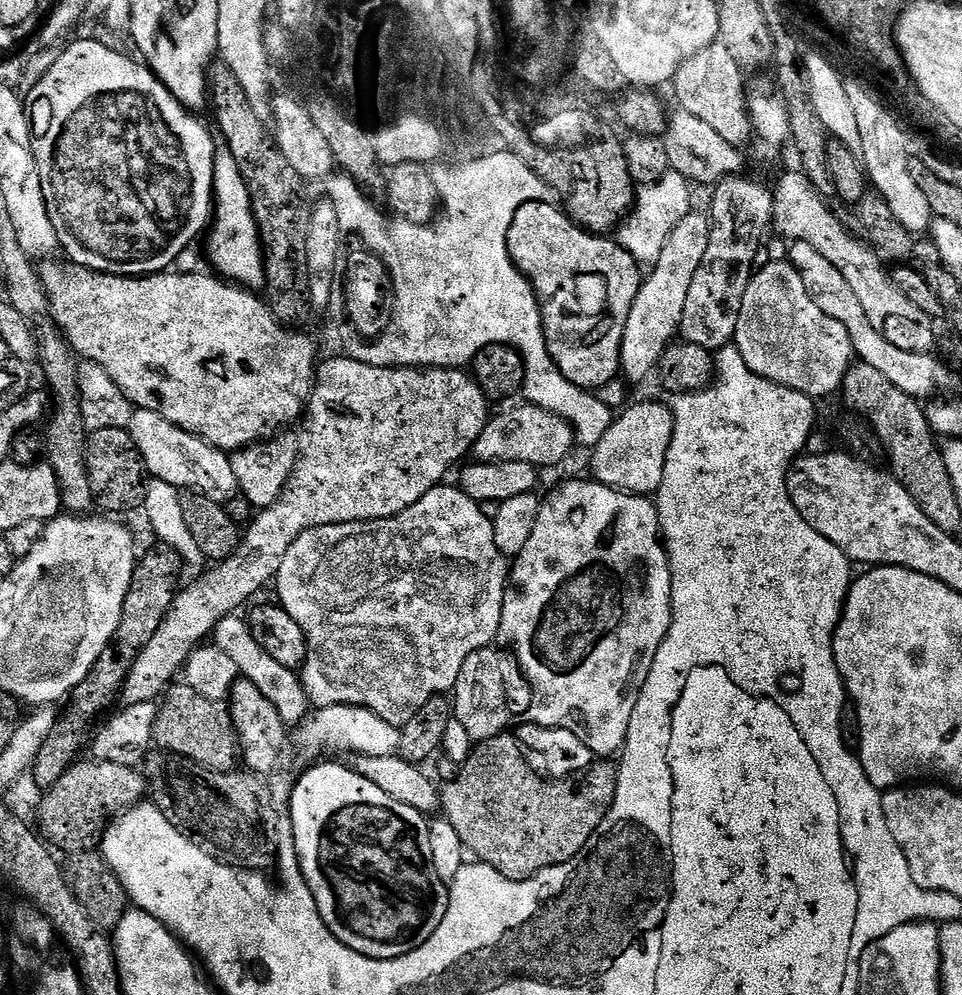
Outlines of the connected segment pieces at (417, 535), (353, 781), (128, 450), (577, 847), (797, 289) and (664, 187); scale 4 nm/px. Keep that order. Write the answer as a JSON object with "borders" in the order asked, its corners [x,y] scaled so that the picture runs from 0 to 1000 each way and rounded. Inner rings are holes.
{"borders":[[[[462,489],[448,490],[439,502],[430,505],[430,509],[400,523],[377,523],[367,527],[344,527],[323,531],[304,546],[301,553],[297,553],[285,584],[288,599],[286,602],[290,609],[297,613],[297,617],[301,617],[301,621],[306,621],[310,629],[314,629],[314,637],[318,637],[320,656],[310,678],[320,699],[321,709],[330,713],[343,710],[379,712],[393,718],[393,722],[401,726],[419,730],[426,726],[426,722],[430,722],[430,718],[435,718],[435,714],[439,714],[439,710],[443,710],[443,706],[447,706],[452,699],[469,696],[476,685],[476,677],[480,677],[484,661],[508,650],[519,640],[524,597],[530,587],[529,564],[520,556],[514,545],[511,521],[504,519],[503,511],[496,504],[489,502],[477,489]]],[[[330,767],[330,768],[328,768],[328,769],[327,769],[327,770],[324,770],[324,771],[328,771],[328,770],[330,770],[330,772],[324,772],[324,773],[322,773],[322,774],[321,774],[321,776],[316,776],[316,777],[314,777],[314,778],[313,778],[313,780],[312,780],[312,785],[311,785],[311,784],[310,784],[310,783],[309,783],[309,784],[308,784],[308,785],[307,785],[307,787],[305,787],[305,789],[304,789],[304,806],[302,806],[302,808],[300,808],[300,809],[299,809],[299,811],[298,811],[298,813],[297,813],[297,816],[298,816],[298,819],[299,819],[299,820],[300,820],[300,821],[301,821],[301,823],[302,823],[302,825],[304,825],[304,841],[305,841],[305,842],[306,842],[306,850],[307,850],[307,851],[308,851],[308,857],[309,857],[309,858],[310,858],[310,862],[311,862],[311,863],[312,863],[312,873],[313,873],[313,874],[314,874],[314,878],[315,878],[315,879],[316,879],[316,881],[317,881],[317,882],[318,882],[318,886],[319,886],[319,887],[320,887],[320,889],[321,889],[321,890],[322,890],[322,898],[326,898],[326,907],[331,907],[331,919],[332,919],[332,920],[333,920],[333,922],[334,922],[334,923],[335,923],[335,927],[339,927],[339,931],[340,931],[340,932],[341,932],[341,933],[342,933],[342,935],[343,935],[343,936],[345,936],[345,938],[346,938],[346,939],[347,939],[347,943],[351,943],[351,944],[352,944],[352,945],[353,945],[353,946],[356,946],[356,947],[357,947],[357,948],[358,948],[358,950],[359,950],[359,951],[360,951],[360,952],[361,952],[361,953],[363,953],[363,954],[364,954],[364,955],[368,955],[368,956],[369,956],[369,957],[371,957],[371,958],[372,958],[372,959],[376,959],[376,960],[377,960],[377,961],[384,961],[384,962],[385,962],[385,963],[389,963],[389,964],[390,964],[390,965],[409,965],[409,964],[410,964],[410,963],[414,963],[414,962],[415,962],[415,961],[421,961],[421,960],[422,960],[422,959],[426,959],[426,955],[435,955],[435,951],[439,951],[439,947],[443,947],[443,943],[447,943],[447,939],[451,939],[451,935],[455,935],[455,931],[459,931],[459,923],[464,923],[464,911],[465,911],[465,910],[466,910],[466,893],[467,893],[467,889],[466,889],[466,888],[465,888],[465,887],[464,887],[464,885],[462,885],[462,884],[460,884],[460,883],[459,883],[459,882],[455,882],[455,878],[454,878],[454,876],[452,876],[452,874],[451,874],[451,866],[450,866],[450,865],[449,865],[449,863],[448,863],[448,862],[447,862],[447,834],[446,834],[446,833],[445,833],[445,829],[446,829],[446,825],[445,825],[445,824],[444,824],[444,823],[443,823],[443,820],[442,820],[442,817],[439,817],[439,816],[436,816],[436,815],[435,815],[435,814],[430,814],[430,810],[422,810],[422,809],[421,809],[421,808],[419,808],[419,807],[418,807],[418,806],[410,806],[410,802],[405,802],[405,798],[400,798],[400,796],[399,796],[399,795],[397,795],[397,794],[393,794],[393,790],[389,790],[389,786],[385,786],[385,785],[384,785],[384,784],[381,784],[381,783],[380,783],[380,782],[376,782],[376,781],[375,781],[375,780],[374,780],[374,779],[372,779],[372,777],[371,777],[371,776],[369,776],[369,774],[367,774],[367,773],[366,773],[366,772],[365,772],[365,771],[363,771],[363,769],[362,769],[362,772],[361,772],[361,770],[360,770],[360,769],[358,769],[358,768],[333,768],[333,769],[332,769],[332,768],[333,768],[333,767]]],[[[107,430],[96,434],[90,439],[87,451],[87,467],[94,482],[94,492],[101,512],[112,517],[133,515],[136,511],[144,512],[154,494],[150,461],[139,448],[139,440],[128,430]]],[[[525,738],[514,744],[498,745],[485,766],[477,769],[476,775],[460,789],[457,796],[460,823],[472,830],[483,853],[490,859],[492,856],[495,859],[492,861],[498,867],[508,868],[528,884],[549,884],[552,880],[558,880],[564,872],[593,866],[593,862],[600,860],[620,837],[640,797],[641,769],[635,763],[621,763],[607,776],[590,783],[563,782],[557,772],[558,777],[549,769],[548,763],[550,761],[546,753],[535,739]]],[[[822,263],[800,264],[779,281],[775,295],[771,299],[771,312],[767,316],[763,349],[771,356],[775,368],[780,368],[784,376],[845,400],[861,398],[864,394],[872,395],[877,378],[888,365],[886,345],[884,336],[879,336],[879,328],[875,328],[875,324],[867,324],[863,316],[854,316],[854,312],[846,308],[846,299],[838,295],[838,286]]],[[[694,171],[686,184],[672,186],[664,190],[661,197],[661,210],[656,210],[651,223],[642,229],[642,243],[656,255],[666,267],[677,267],[688,255],[688,247],[696,239],[701,227],[713,219],[720,208],[719,197],[715,194],[716,182],[711,181],[704,173]]]]}

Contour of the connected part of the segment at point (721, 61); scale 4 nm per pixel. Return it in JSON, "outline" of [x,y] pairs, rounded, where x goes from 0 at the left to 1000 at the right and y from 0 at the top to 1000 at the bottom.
{"outline":[[[747,42],[740,44],[708,64],[701,77],[703,84],[703,101],[710,112],[721,115],[721,119],[730,119],[755,143],[773,147],[784,134],[780,128],[775,108],[775,80],[769,64],[759,58],[755,46]]]}

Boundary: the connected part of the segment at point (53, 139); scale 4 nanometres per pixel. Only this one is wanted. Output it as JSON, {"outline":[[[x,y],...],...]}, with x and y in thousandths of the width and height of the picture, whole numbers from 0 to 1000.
{"outline":[[[79,40],[65,53],[59,55],[58,61],[48,70],[48,74],[37,84],[28,89],[28,104],[31,106],[31,124],[33,126],[33,154],[40,167],[40,179],[43,183],[43,195],[47,199],[51,219],[59,235],[64,253],[75,261],[78,268],[94,270],[97,273],[109,273],[122,277],[148,277],[169,273],[204,240],[212,228],[217,228],[222,216],[221,187],[222,163],[227,146],[220,137],[203,121],[201,114],[186,105],[177,94],[177,90],[163,80],[157,68],[149,63],[136,60],[100,40]]]}

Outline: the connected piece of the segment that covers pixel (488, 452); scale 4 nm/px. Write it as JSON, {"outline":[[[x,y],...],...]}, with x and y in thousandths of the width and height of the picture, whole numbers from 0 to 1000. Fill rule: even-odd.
{"outline":[[[542,405],[542,410],[532,410],[521,418],[512,417],[501,432],[493,451],[493,458],[500,466],[522,464],[547,464],[565,472],[573,466],[582,466],[597,450],[597,435],[590,423],[569,414],[559,407]]]}

